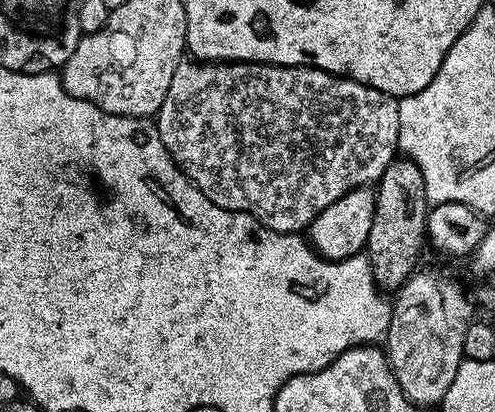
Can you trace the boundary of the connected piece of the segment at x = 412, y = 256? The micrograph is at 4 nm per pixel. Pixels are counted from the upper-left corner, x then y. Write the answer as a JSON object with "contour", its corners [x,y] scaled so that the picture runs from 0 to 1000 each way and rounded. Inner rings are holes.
{"contour":[[[818,376],[804,379],[778,408],[770,432],[758,442],[758,466],[762,500],[749,532],[749,561],[741,570],[735,612],[743,621],[749,667],[762,699],[800,706],[844,650],[851,600],[859,600],[863,590],[859,544],[871,500],[859,481],[855,420]]]}

